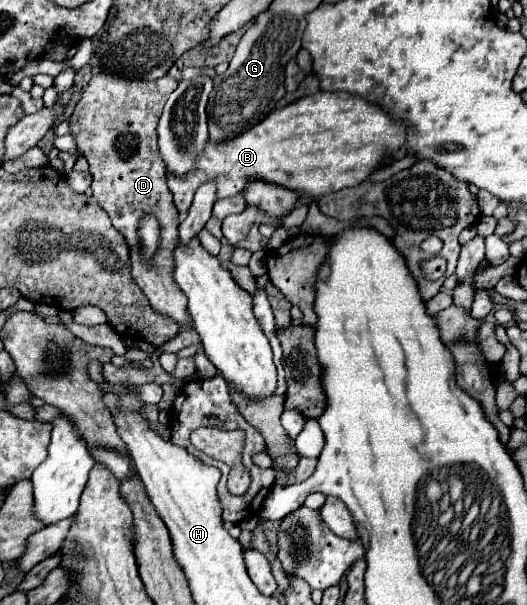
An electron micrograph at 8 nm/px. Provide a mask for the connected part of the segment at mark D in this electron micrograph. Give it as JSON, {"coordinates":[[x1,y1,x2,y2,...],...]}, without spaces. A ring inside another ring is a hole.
{"coordinates":[[95,74,89,86,83,90,81,100,75,104,69,116,71,134,77,140,79,152,87,158,93,174,93,198,109,214,113,226,127,238,131,248,133,278,149,298,153,310,179,322,181,328,191,328,191,316,187,312,187,298,181,294,171,278,173,272,173,248,177,244,177,220,179,212,173,206,173,194,167,188,165,166,157,154,157,120,169,98,177,88,177,80,163,76,155,82,131,82,109,74],[143,214,155,214,161,222,161,250,155,254,155,268,147,270,141,264,137,248,137,222]]}

